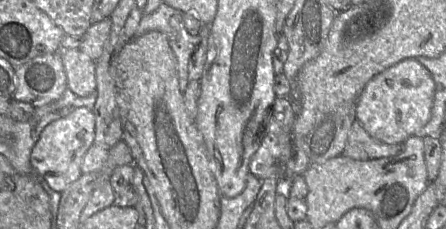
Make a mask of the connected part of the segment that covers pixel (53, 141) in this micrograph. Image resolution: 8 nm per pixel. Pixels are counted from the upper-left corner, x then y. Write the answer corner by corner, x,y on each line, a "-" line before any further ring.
79,108
48,124
32,149
30,163
38,175
57,192
64,191
82,175
81,164
87,150
95,143
95,115
92,109

